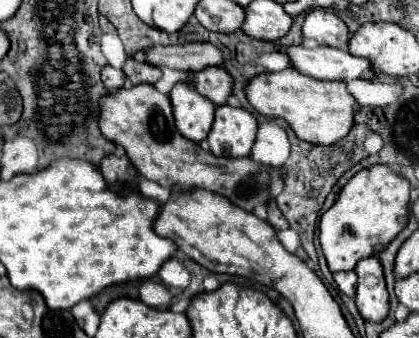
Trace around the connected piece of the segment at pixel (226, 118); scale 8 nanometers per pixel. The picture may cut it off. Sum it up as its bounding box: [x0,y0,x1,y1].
[208,105,256,157]

